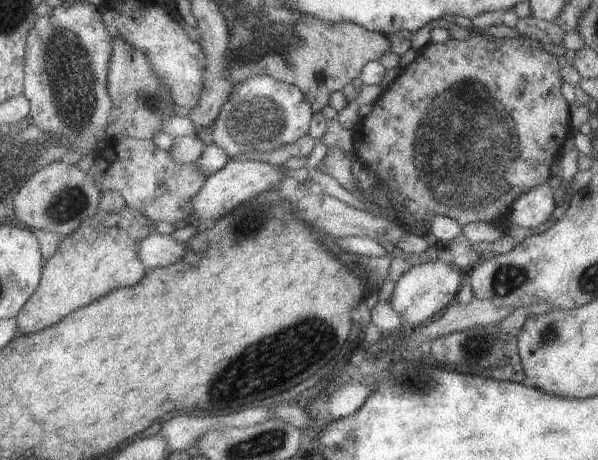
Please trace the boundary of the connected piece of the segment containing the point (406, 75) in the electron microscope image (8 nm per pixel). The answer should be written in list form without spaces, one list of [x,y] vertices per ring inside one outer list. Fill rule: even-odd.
[[[477,33],[470,35],[466,40],[451,38],[448,42],[437,44],[430,41],[420,48],[415,60],[401,70],[389,89],[383,90],[373,103],[375,106],[373,111],[367,117],[361,118],[354,126],[352,130],[353,154],[386,185],[389,209],[397,213],[404,225],[431,224],[435,216],[447,216],[453,218],[461,226],[467,224],[499,225],[505,232],[512,203],[523,194],[530,192],[535,186],[545,183],[552,176],[551,167],[569,139],[571,114],[570,106],[561,92],[563,83],[558,58],[545,52],[543,44],[523,35],[518,38],[495,38]]]

